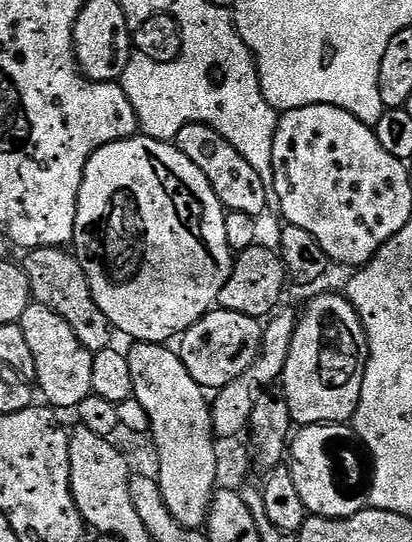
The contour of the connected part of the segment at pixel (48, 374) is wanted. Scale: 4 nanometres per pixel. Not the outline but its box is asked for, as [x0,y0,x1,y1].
[17,303,95,410]

